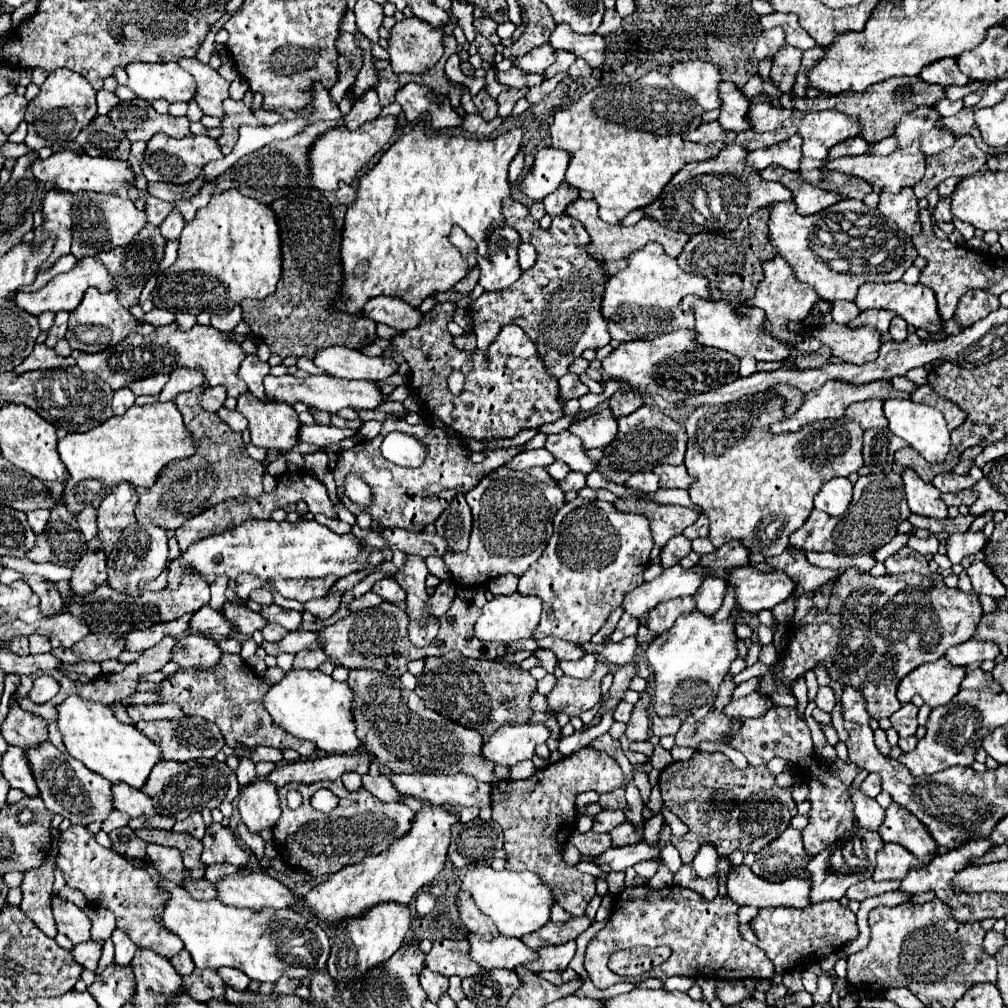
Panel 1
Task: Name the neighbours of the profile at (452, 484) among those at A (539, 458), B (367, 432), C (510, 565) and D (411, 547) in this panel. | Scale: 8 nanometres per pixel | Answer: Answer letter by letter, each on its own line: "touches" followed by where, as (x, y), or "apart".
A: touches (512, 457)
B: touches (368, 439)
C: touches (482, 478)
D: touches (403, 528)

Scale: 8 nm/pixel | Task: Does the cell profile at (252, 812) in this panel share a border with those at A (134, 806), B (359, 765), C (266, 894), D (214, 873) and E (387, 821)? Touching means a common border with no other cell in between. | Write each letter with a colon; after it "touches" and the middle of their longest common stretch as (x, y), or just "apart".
A: apart
B: touches (272, 782)
C: apart
D: apart
E: touches (279, 816)

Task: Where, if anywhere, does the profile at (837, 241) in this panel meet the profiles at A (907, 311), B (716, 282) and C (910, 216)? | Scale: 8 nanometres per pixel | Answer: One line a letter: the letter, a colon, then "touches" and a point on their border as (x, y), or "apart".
A: touches (873, 282)
B: touches (767, 233)
C: touches (893, 223)

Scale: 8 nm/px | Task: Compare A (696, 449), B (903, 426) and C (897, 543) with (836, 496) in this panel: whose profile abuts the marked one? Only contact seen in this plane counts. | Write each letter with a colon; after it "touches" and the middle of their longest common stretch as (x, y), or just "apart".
A: touches (822, 486)
B: apart
C: apart

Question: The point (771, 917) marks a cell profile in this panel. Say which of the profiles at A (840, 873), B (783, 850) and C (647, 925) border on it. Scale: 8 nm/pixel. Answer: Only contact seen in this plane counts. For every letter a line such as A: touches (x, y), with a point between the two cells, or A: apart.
A: touches (824, 901)
B: apart
C: touches (766, 956)

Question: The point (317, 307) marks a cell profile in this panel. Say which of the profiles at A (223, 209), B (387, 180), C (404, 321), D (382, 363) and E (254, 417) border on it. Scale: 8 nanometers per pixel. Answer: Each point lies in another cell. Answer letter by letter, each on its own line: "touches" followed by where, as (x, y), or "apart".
A: touches (281, 260)
B: touches (341, 272)
C: touches (369, 318)
D: touches (335, 345)
E: apart

